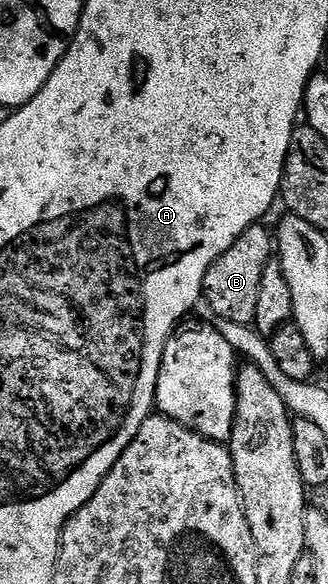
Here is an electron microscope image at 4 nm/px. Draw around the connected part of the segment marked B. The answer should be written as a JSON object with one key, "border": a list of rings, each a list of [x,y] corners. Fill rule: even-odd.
{"border":[[[258,225],[247,229],[247,233],[243,233],[239,241],[235,241],[235,245],[231,245],[231,249],[227,249],[227,253],[223,253],[215,265],[211,265],[205,278],[204,302],[209,302],[210,309],[219,318],[226,319],[226,324],[250,326],[255,317],[255,305],[259,301],[259,281],[263,281],[263,269],[267,269],[274,255],[275,235],[270,228],[268,231],[265,225]]]}

